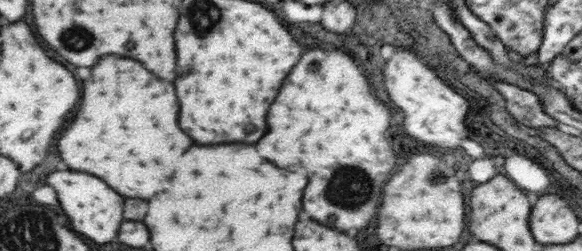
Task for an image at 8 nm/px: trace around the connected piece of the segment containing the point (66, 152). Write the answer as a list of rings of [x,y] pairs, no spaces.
[[[116,55],[102,57],[102,61],[90,69],[90,79],[82,85],[82,105],[74,109],[74,121],[70,121],[70,125],[62,131],[62,137],[56,141],[58,155],[72,171],[94,173],[94,177],[102,177],[102,181],[114,185],[114,189],[122,189],[124,197],[138,197],[146,201],[150,209],[150,205],[154,205],[154,193],[166,193],[166,189],[174,189],[168,169],[172,169],[174,175],[176,165],[180,161],[186,163],[186,153],[194,147],[188,135],[178,129],[176,117],[178,101],[170,83],[156,79],[138,61],[122,59]]]

